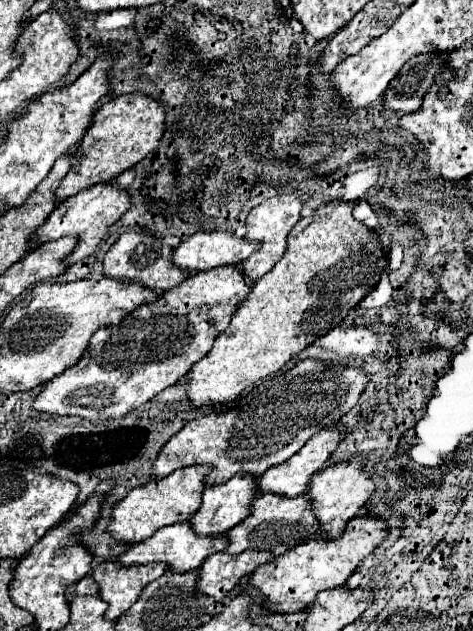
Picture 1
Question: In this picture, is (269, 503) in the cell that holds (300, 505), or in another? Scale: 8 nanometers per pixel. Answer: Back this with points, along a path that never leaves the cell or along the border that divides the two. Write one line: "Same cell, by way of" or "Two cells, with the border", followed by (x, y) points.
Same cell, by way of (283, 509)

